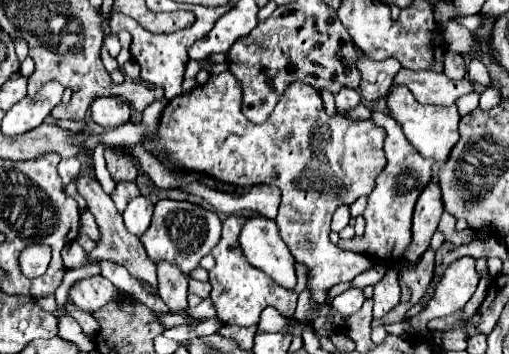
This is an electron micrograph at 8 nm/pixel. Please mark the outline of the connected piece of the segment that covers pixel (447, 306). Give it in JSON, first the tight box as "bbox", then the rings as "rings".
{"bbox":[410,258,478,336],"rings":[[[460,258],[444,272],[434,298],[428,302],[426,310],[410,318],[410,324],[420,336],[426,336],[426,324],[432,318],[450,316],[464,308],[464,304],[474,296],[478,286],[478,274],[474,270],[474,258]]]}

